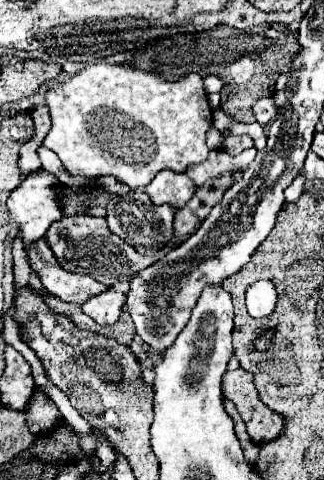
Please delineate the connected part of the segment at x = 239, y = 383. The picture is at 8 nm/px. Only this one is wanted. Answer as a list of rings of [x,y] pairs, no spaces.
[[[237,368],[223,374],[223,398],[237,406],[247,426],[247,434],[255,444],[271,442],[281,434],[285,418],[259,400],[253,376],[247,370]]]

